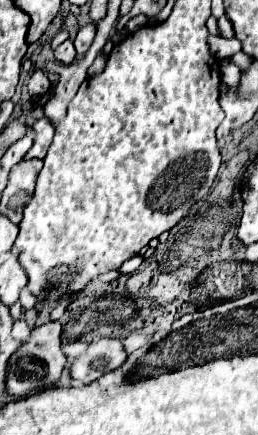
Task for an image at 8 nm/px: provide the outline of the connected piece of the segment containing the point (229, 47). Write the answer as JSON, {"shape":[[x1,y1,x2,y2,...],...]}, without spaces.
{"shape":[[209,36,211,50,217,58,231,58,241,50,241,42,237,38,223,38,223,36]]}

